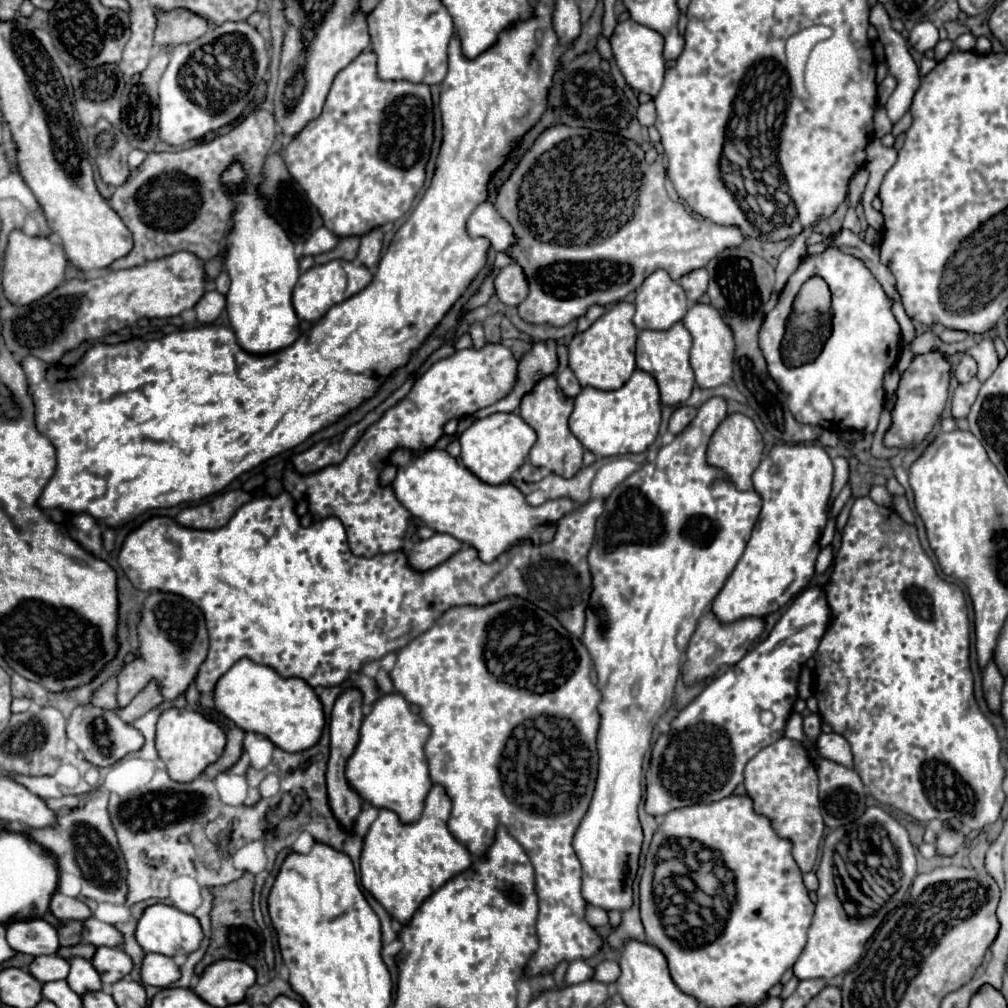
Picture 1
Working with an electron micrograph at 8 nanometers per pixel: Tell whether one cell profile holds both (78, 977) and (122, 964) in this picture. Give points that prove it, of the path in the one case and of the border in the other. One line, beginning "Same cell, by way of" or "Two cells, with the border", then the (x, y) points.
Two cells, with the border (91, 961), (93, 963), (93, 966), (95, 967), (95, 970), (97, 970), (97, 972), (99, 972), (100, 974), (102, 983), (104, 984), (104, 989)

